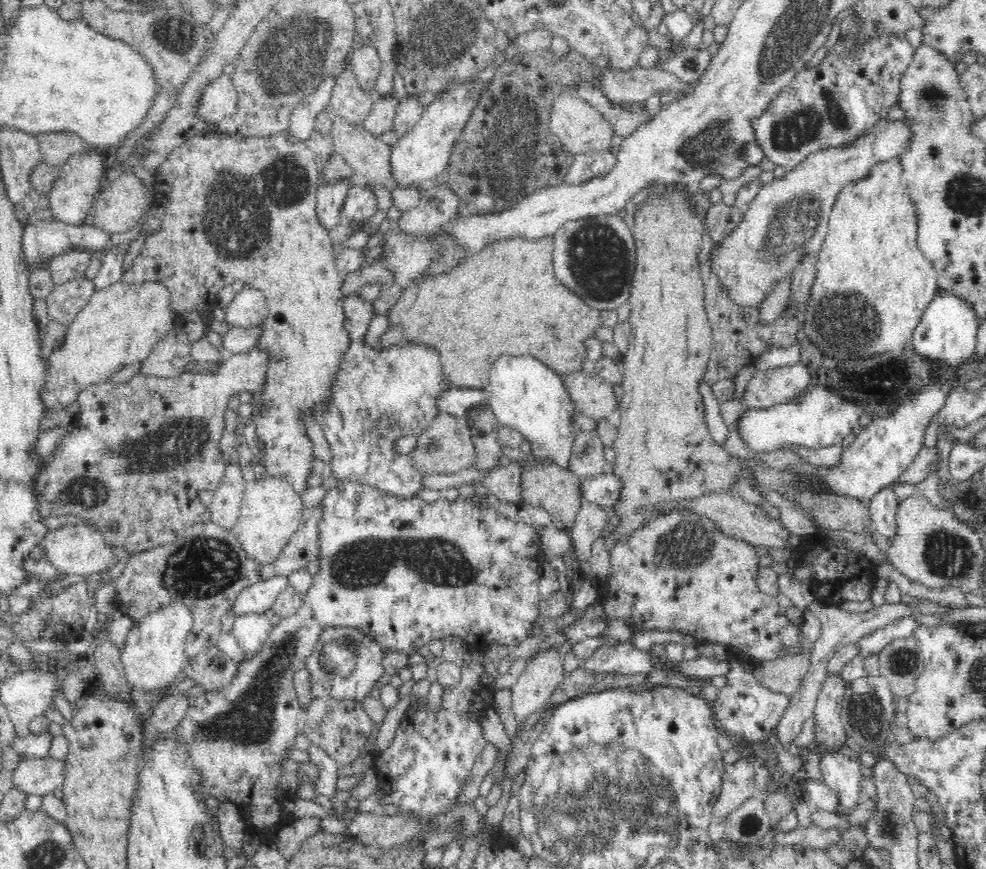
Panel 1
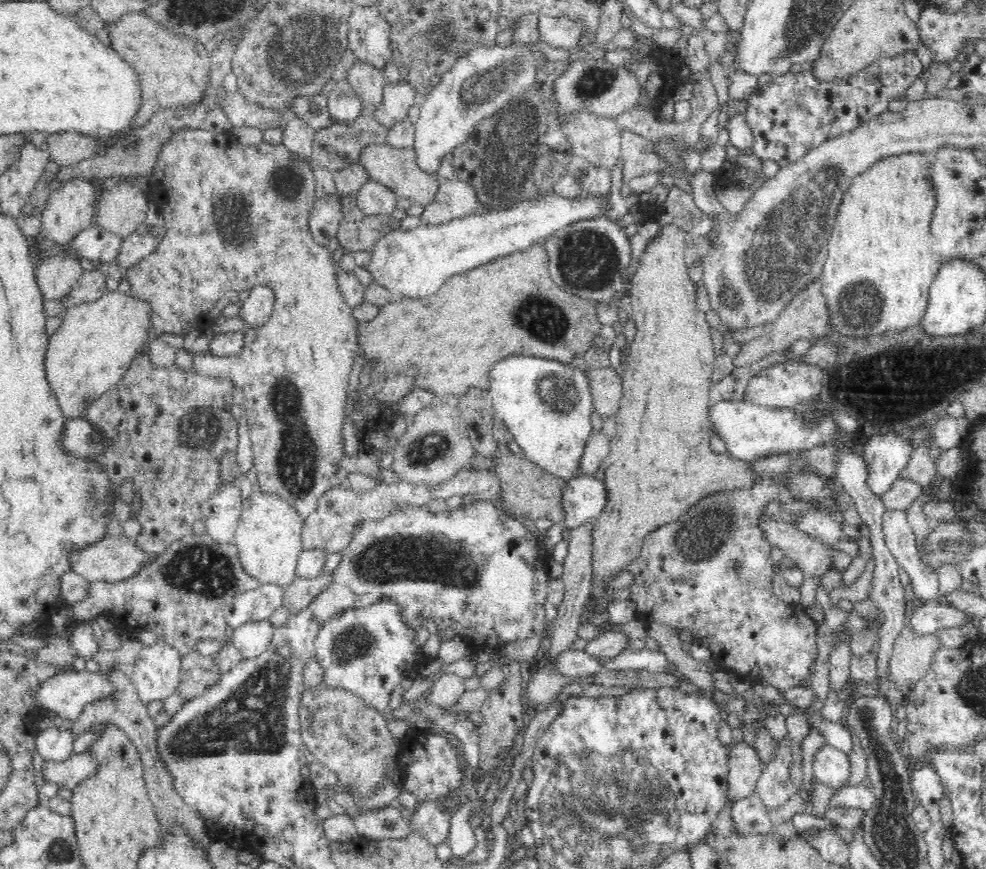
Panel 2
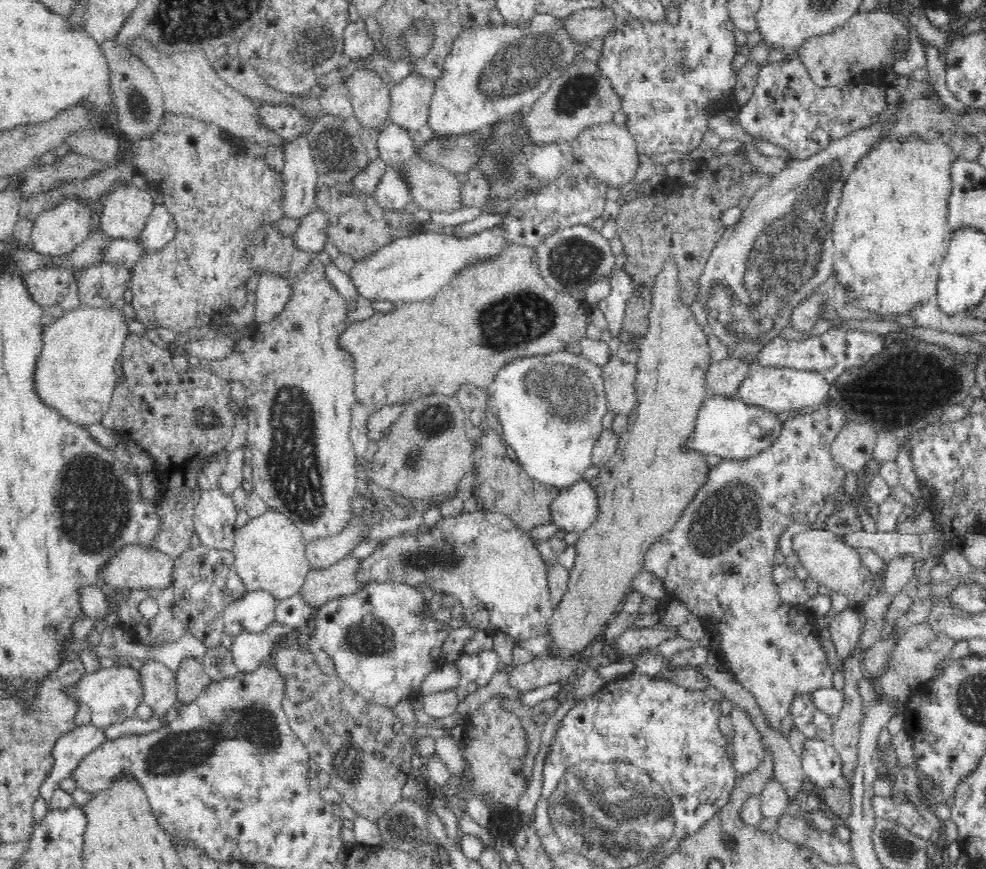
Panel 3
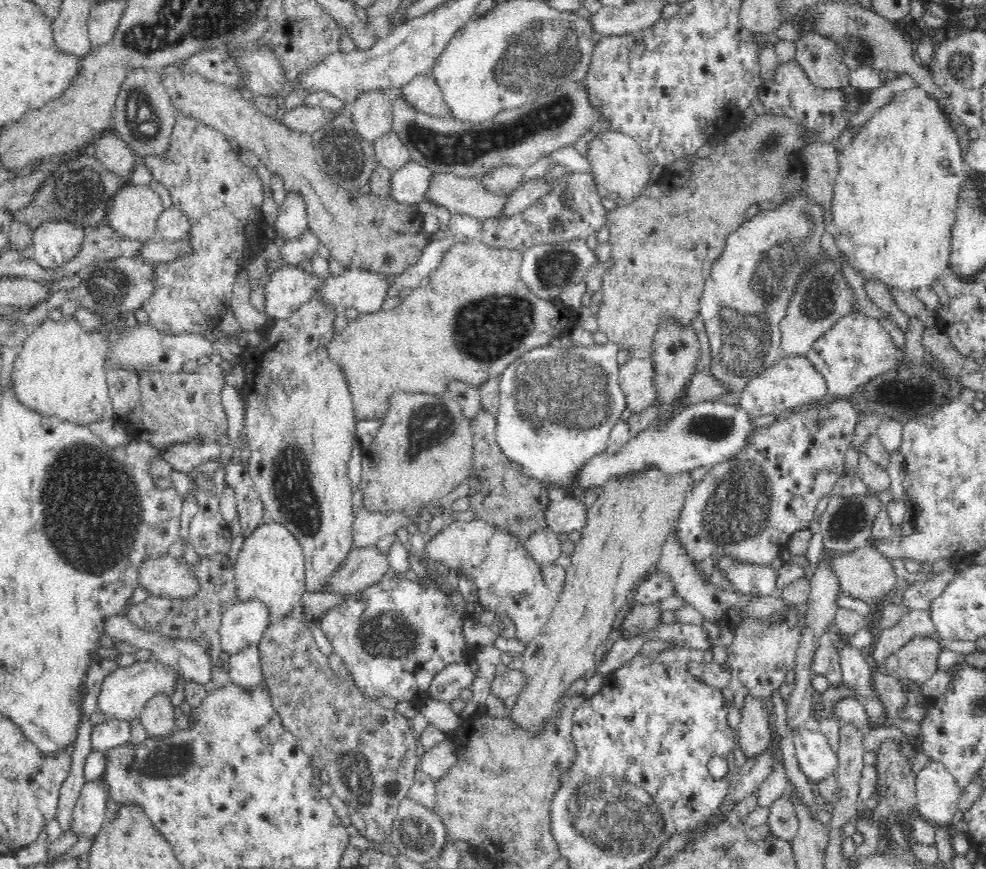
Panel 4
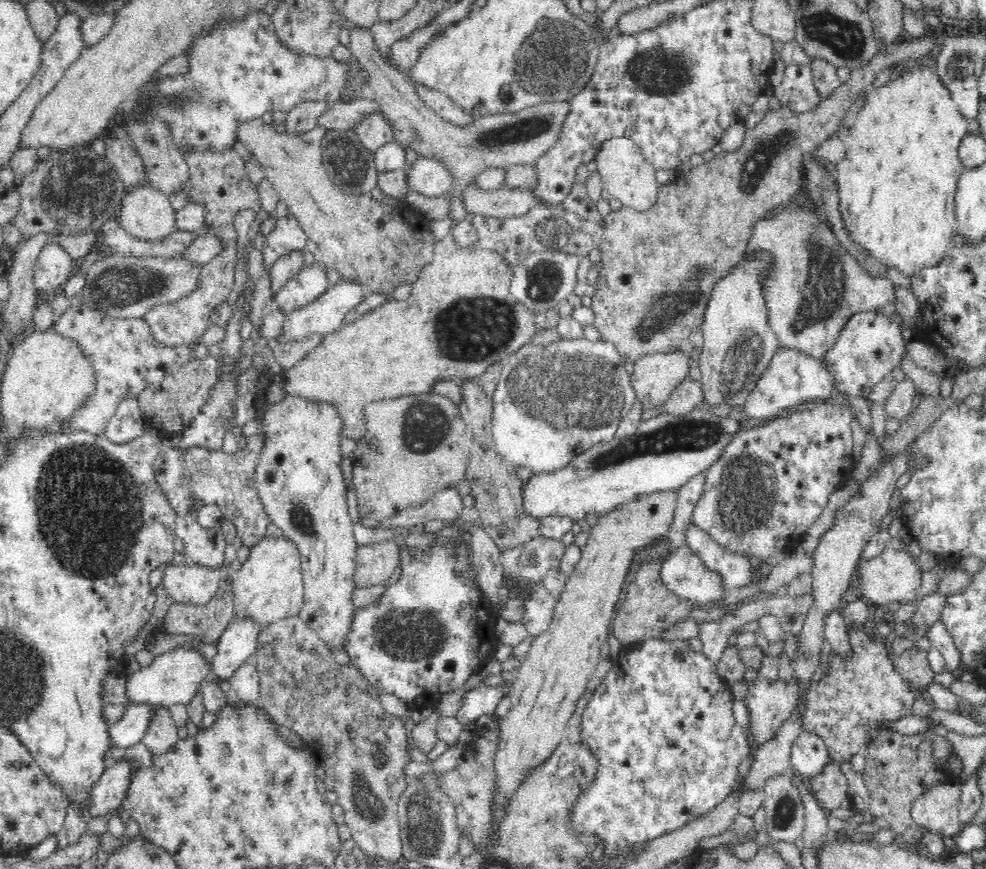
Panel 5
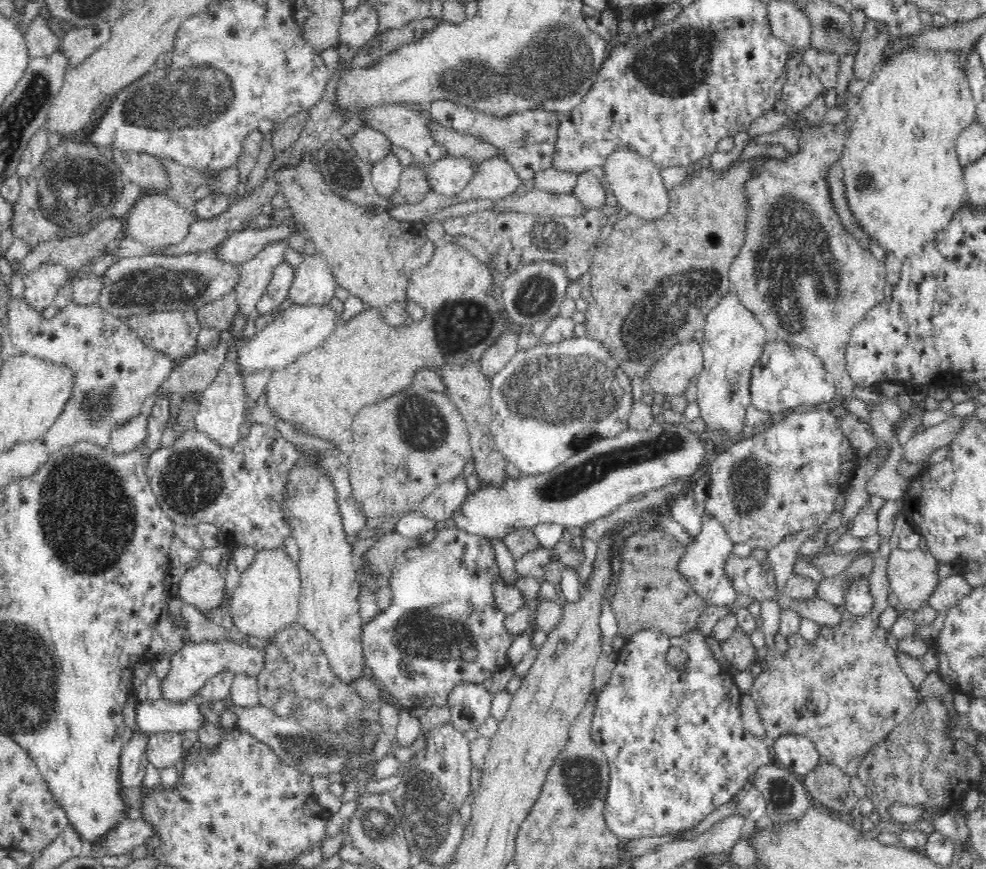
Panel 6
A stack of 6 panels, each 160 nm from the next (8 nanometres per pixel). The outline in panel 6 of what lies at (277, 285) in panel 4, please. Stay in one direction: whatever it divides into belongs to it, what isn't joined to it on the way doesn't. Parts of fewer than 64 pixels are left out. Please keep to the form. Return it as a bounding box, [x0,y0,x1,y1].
[287,252,337,306]

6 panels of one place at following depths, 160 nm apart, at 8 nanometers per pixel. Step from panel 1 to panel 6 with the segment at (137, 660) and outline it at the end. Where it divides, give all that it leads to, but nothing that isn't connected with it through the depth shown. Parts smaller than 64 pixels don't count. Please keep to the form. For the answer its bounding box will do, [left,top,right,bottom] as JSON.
[146,732,183,771]

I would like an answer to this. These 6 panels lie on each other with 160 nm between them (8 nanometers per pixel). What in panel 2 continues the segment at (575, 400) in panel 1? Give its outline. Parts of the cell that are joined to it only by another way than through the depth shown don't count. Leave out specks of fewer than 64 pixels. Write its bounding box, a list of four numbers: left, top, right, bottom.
[583,368,622,416]

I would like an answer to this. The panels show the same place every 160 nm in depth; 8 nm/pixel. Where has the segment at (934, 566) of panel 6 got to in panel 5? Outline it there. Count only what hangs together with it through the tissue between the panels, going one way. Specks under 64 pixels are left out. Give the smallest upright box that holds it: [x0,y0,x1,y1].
[855,546,921,607]

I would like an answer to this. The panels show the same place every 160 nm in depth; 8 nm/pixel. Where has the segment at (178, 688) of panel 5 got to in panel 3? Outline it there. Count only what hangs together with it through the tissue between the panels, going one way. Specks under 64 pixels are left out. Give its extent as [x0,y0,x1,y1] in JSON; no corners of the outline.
[63,666,143,729]

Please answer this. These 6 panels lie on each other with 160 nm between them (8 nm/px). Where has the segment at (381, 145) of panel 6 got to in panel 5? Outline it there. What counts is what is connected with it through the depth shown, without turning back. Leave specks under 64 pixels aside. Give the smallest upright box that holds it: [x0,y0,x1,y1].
[354,111,394,152]

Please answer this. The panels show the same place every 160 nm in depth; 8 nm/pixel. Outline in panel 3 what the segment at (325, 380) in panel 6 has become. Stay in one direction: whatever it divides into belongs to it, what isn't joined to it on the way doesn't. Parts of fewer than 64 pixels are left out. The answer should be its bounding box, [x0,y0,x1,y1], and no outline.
[338,244,586,410]

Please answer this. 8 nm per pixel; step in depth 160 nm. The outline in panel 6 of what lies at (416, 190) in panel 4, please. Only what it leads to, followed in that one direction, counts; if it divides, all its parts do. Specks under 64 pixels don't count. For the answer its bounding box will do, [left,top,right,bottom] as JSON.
[425,156,477,198]

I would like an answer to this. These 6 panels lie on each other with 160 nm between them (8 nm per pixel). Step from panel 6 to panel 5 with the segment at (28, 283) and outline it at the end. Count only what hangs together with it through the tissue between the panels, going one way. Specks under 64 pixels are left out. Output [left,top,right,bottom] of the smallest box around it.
[34,241,77,295]

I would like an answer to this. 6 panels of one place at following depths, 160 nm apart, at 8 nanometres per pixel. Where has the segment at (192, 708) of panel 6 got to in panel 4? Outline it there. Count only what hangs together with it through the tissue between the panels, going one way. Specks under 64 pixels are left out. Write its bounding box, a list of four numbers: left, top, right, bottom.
[90,719,131,752]

